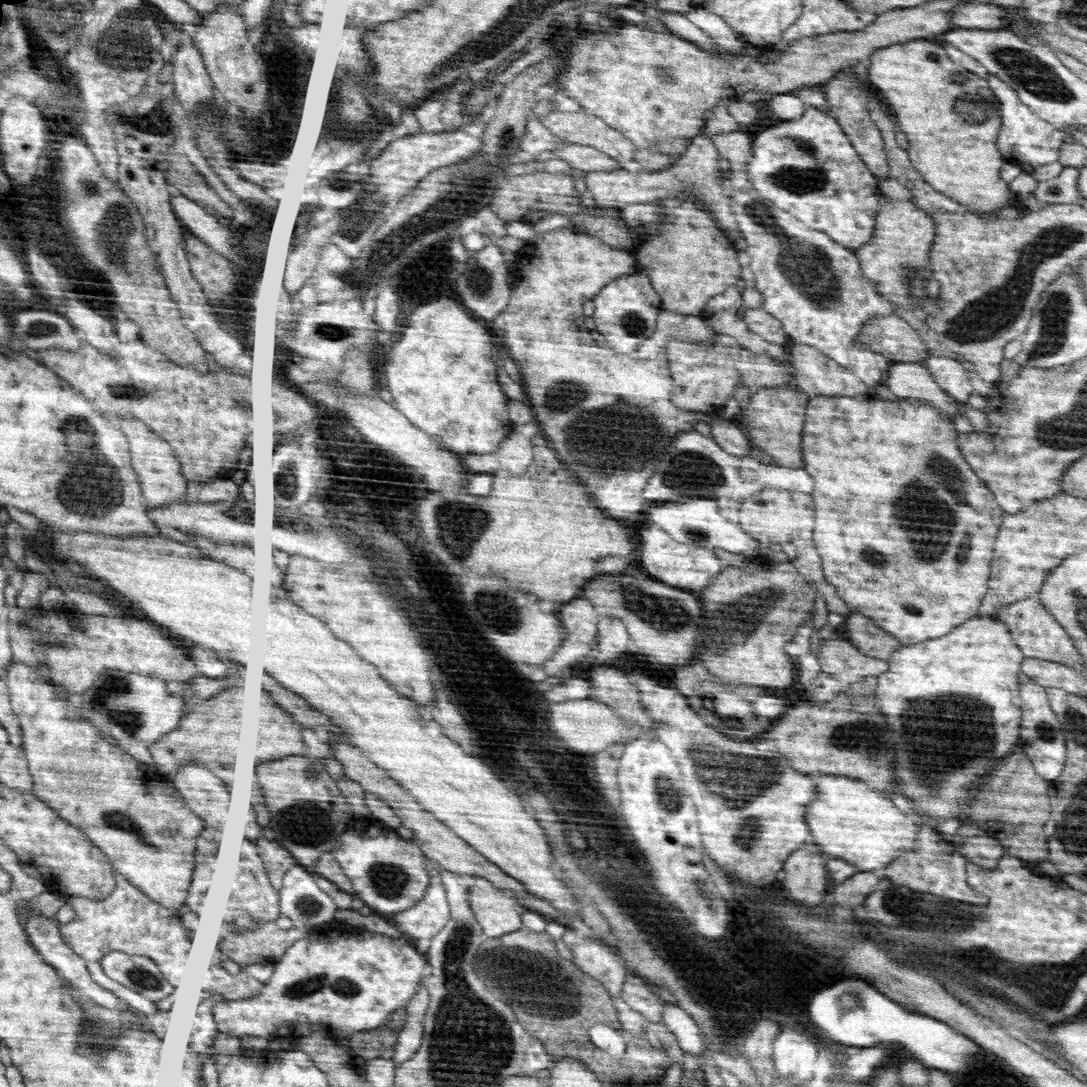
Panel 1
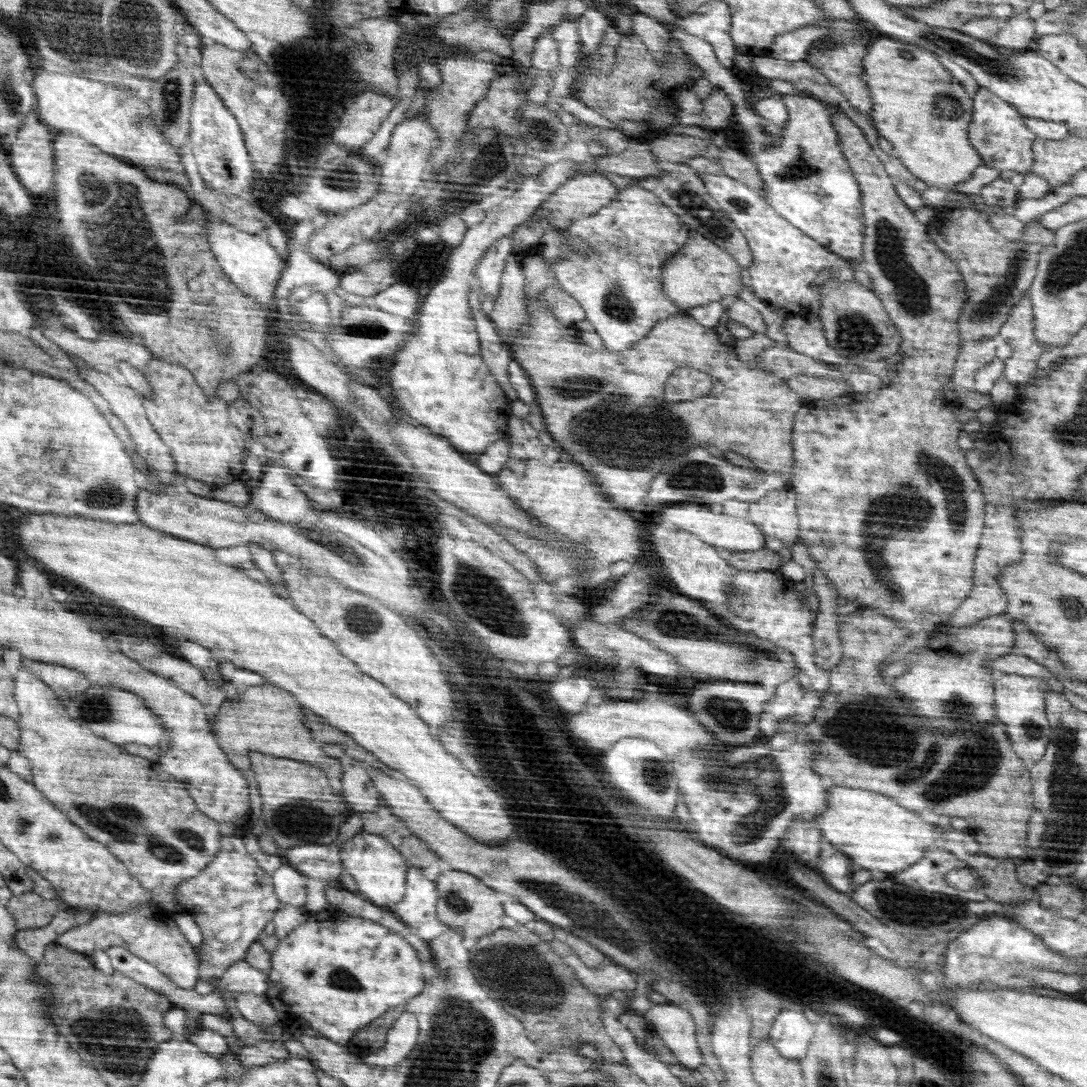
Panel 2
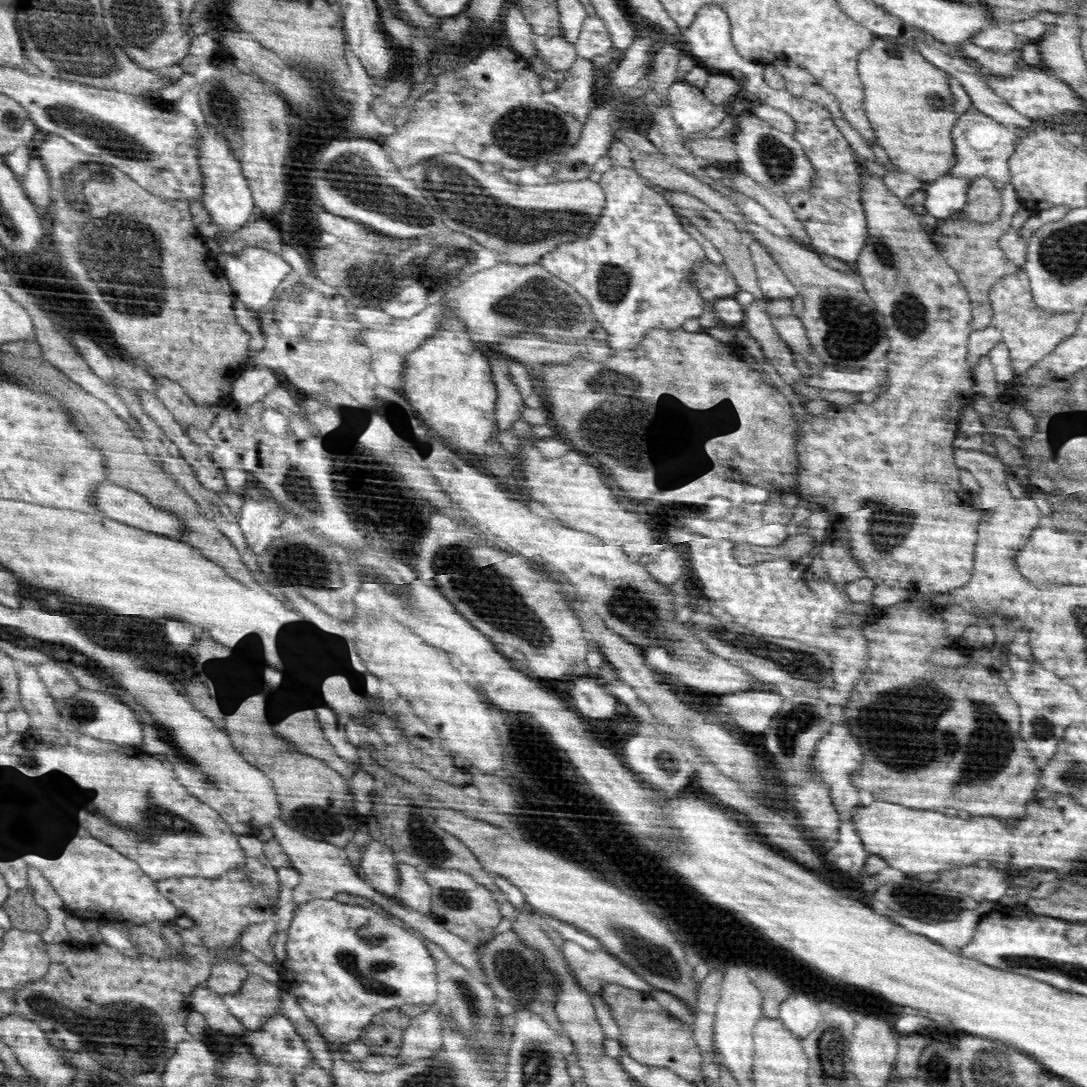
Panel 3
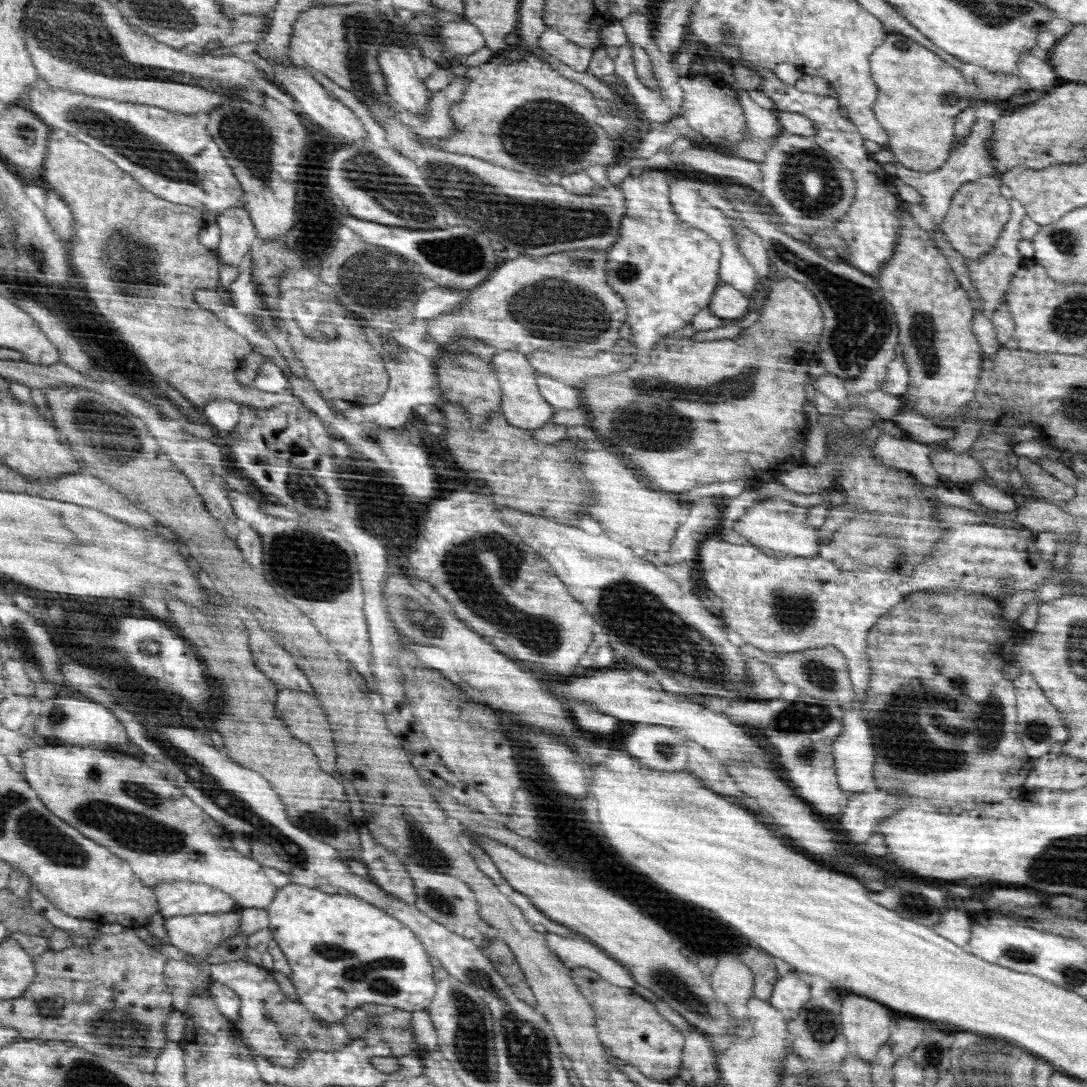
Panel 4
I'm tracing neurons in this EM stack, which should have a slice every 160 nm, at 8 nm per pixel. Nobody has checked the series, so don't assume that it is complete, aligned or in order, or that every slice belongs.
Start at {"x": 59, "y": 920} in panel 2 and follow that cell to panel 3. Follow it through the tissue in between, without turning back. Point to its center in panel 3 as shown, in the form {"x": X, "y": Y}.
{"x": 25, "y": 958}

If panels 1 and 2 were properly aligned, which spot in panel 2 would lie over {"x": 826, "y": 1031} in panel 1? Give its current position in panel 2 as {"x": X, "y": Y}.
{"x": 814, "y": 1029}

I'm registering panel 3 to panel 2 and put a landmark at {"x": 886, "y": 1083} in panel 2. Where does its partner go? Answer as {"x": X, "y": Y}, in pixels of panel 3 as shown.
{"x": 894, "y": 1082}

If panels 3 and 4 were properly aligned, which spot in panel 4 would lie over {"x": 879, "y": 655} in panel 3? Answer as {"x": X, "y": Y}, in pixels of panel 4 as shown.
{"x": 871, "y": 656}

